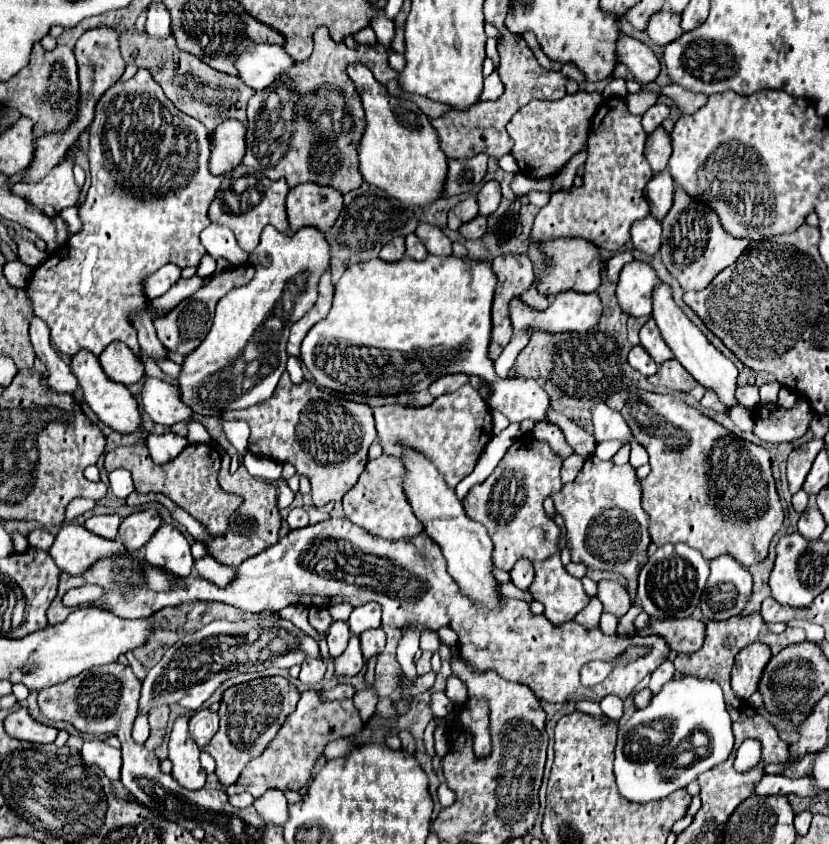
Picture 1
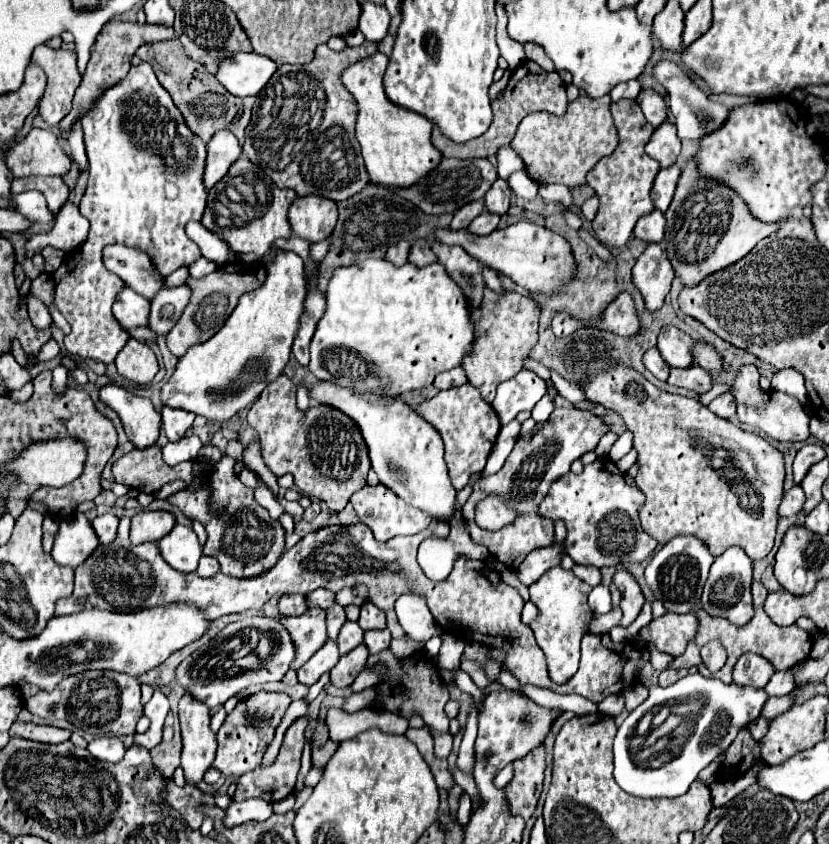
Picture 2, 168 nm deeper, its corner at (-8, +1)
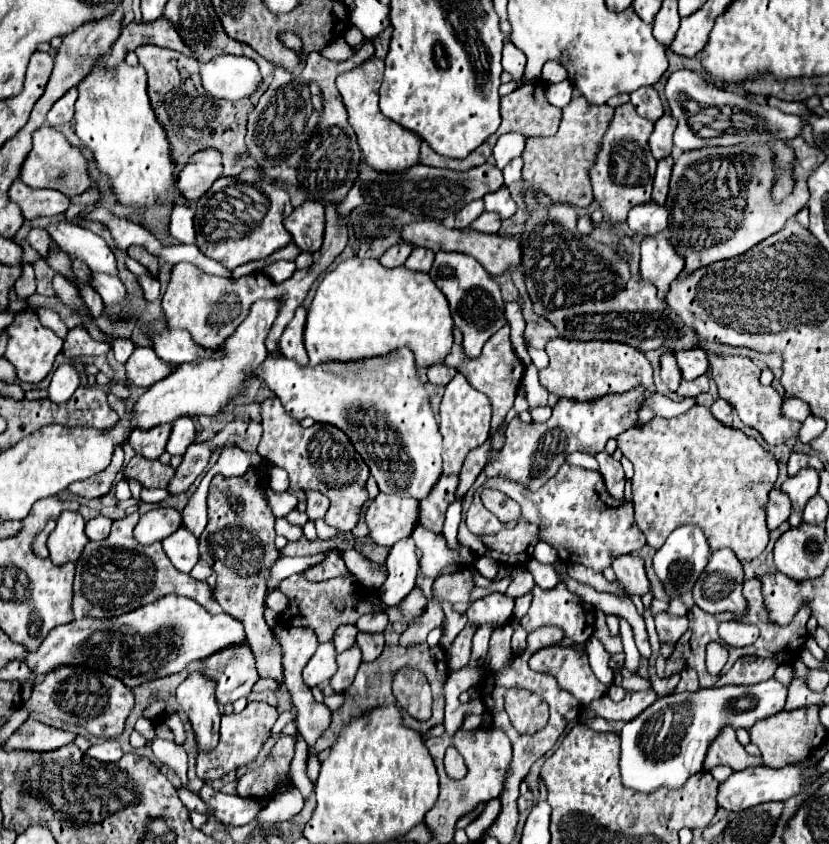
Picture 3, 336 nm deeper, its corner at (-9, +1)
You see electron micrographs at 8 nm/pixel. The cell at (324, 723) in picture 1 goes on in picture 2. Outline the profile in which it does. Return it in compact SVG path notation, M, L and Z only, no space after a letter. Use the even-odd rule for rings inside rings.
M301 717L297 719L285 733L285 739L283 739L283 745L281 745L281 751L279 751L279 757L277 761L263 769L263 767L257 767L255 771L249 771L245 773L243 777L237 779L237 791L235 791L235 801L245 801L249 797L259 797L259 799L265 799L267 803L275 803L275 801L281 801L285 797L289 797L295 789L295 781L297 781L297 773L299 773L299 761L301 761L301 751L303 751L303 745L305 745L305 725L309 723L307 717Z

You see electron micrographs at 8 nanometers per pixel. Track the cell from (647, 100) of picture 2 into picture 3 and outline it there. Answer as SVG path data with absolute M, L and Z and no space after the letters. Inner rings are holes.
M650 85L640 87L634 93L630 93L630 103L636 107L638 115L642 115L642 117L646 117L646 119L650 119L654 123L664 115L662 101L660 101L656 89L650 87Z

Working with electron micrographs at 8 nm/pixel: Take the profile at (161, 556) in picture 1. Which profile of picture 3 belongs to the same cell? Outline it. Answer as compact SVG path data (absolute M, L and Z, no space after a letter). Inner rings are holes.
M180 527L168 539L164 539L162 545L164 545L164 551L168 553L168 559L172 561L172 565L182 573L190 573L200 559L198 539L184 527Z

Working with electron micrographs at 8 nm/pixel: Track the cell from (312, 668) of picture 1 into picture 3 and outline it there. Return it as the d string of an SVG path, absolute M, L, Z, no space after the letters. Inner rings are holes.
M320 643L318 651L312 655L312 659L302 671L304 683L308 687L316 687L324 681L330 681L334 673L336 673L336 649L332 643Z

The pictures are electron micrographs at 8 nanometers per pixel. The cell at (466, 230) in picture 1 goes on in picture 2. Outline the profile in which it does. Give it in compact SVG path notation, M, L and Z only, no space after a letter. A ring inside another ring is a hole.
M483 211L481 215L477 215L471 225L469 225L469 231L475 233L475 235L489 235L497 229L497 223L499 223L499 215L495 213L489 213L489 211Z

